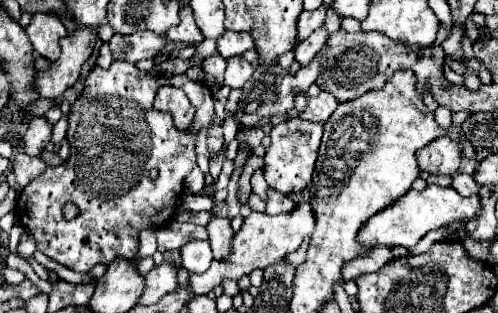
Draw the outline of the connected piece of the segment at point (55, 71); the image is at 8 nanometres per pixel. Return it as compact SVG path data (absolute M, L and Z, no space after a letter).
M77 27L73 35L61 39L61 57L53 61L43 73L37 73L35 87L41 97L55 99L63 91L73 87L79 79L81 65L91 57L97 41L97 31L87 27Z

